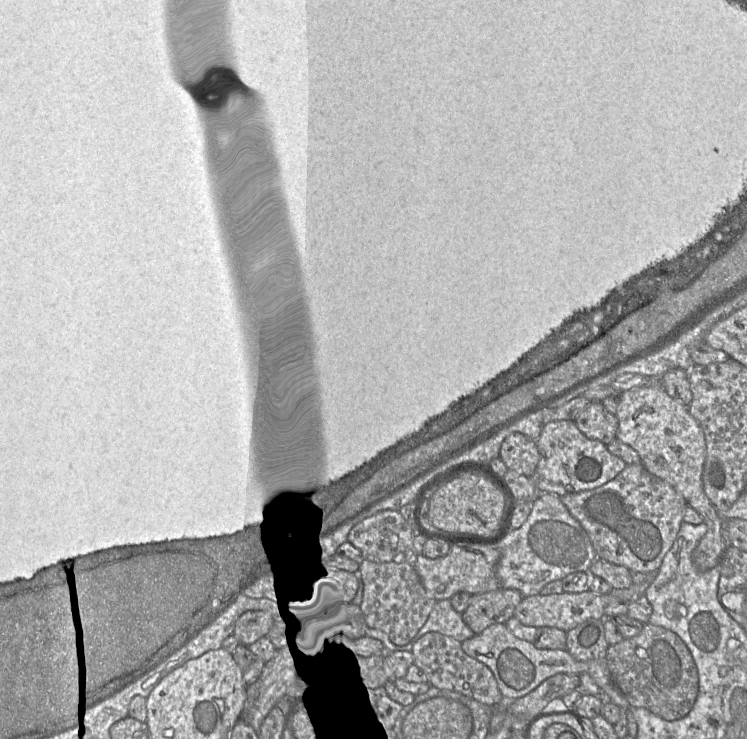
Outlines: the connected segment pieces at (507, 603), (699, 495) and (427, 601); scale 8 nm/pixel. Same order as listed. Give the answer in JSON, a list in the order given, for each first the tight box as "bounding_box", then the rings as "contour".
[{"bounding_box":[462,587,523,634],"contour":[[[501,587],[474,594],[462,617],[468,627],[475,634],[479,634],[493,624],[506,624],[514,616],[515,609],[522,599],[523,596],[517,589]]]},{"bounding_box":[616,384,728,571],"contour":[[[660,384],[633,388],[619,393],[616,439],[638,452],[641,464],[654,476],[669,483],[703,517],[708,530],[692,554],[699,571],[719,565],[728,545],[723,538],[724,519],[707,497],[702,474],[706,460],[706,440],[698,421],[690,414],[688,406],[671,398]]]},{"bounding_box":[360,560,437,645],"contour":[[[360,560],[363,580],[362,608],[370,628],[385,632],[396,645],[410,643],[427,621],[437,600],[432,598],[413,562],[375,562]]]}]

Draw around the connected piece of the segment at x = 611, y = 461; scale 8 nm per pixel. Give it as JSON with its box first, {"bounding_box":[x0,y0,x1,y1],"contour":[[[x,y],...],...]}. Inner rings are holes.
{"bounding_box":[535,420,627,496],"contour":[[[572,420],[551,421],[543,425],[536,445],[540,460],[535,471],[535,485],[540,493],[552,492],[563,496],[568,493],[591,490],[612,480],[627,466],[623,459],[609,452],[607,445],[585,436]]]}

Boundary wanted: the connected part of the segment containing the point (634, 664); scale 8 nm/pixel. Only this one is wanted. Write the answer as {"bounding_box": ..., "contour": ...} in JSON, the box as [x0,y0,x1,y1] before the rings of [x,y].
{"bounding_box":[605,623,699,721],"contour":[[[645,623],[638,635],[609,645],[605,661],[630,708],[646,708],[669,721],[691,711],[699,693],[698,670],[686,644],[671,630]]]}

